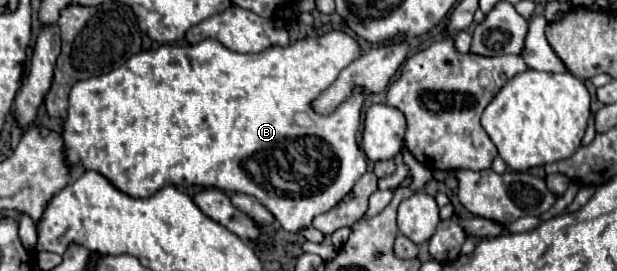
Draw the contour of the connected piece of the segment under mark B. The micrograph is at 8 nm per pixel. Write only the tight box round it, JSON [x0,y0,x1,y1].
[63,30,367,242]

